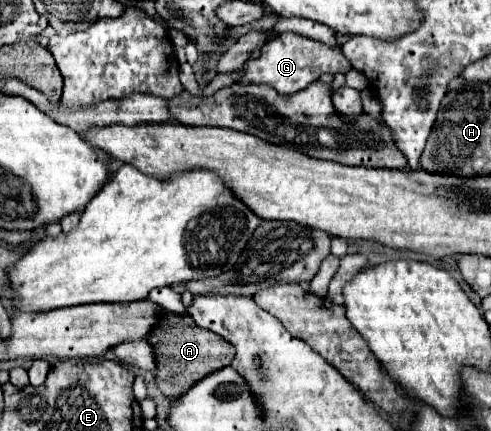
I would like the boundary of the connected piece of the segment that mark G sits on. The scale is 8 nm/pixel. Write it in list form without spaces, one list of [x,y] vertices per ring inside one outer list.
[[[281,33],[277,35],[273,41],[267,41],[261,49],[261,57],[259,59],[249,59],[247,61],[247,71],[241,77],[241,81],[237,81],[239,85],[249,85],[249,83],[265,83],[275,87],[279,93],[297,93],[301,89],[305,89],[307,85],[311,85],[313,81],[317,81],[323,73],[347,73],[351,69],[349,61],[345,59],[345,55],[341,53],[341,47],[327,47],[325,43],[313,41],[309,37],[297,35],[297,33]]]

